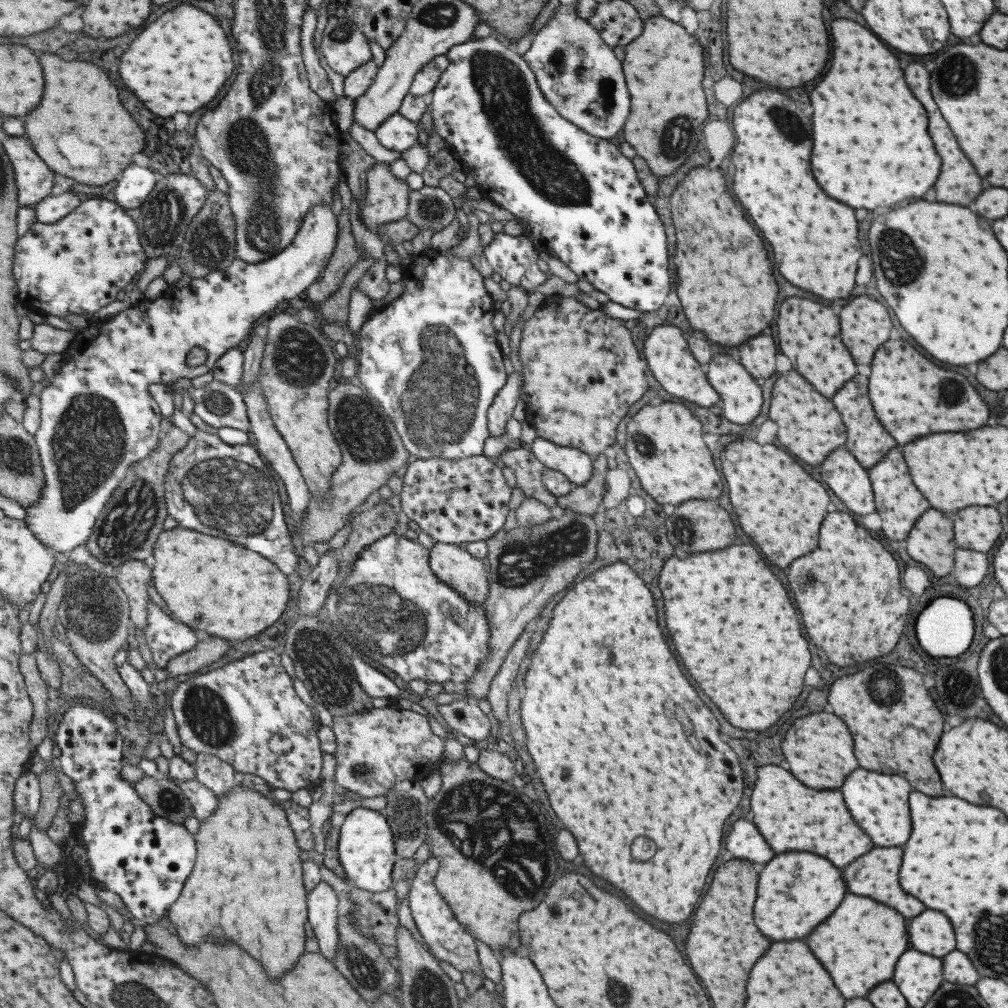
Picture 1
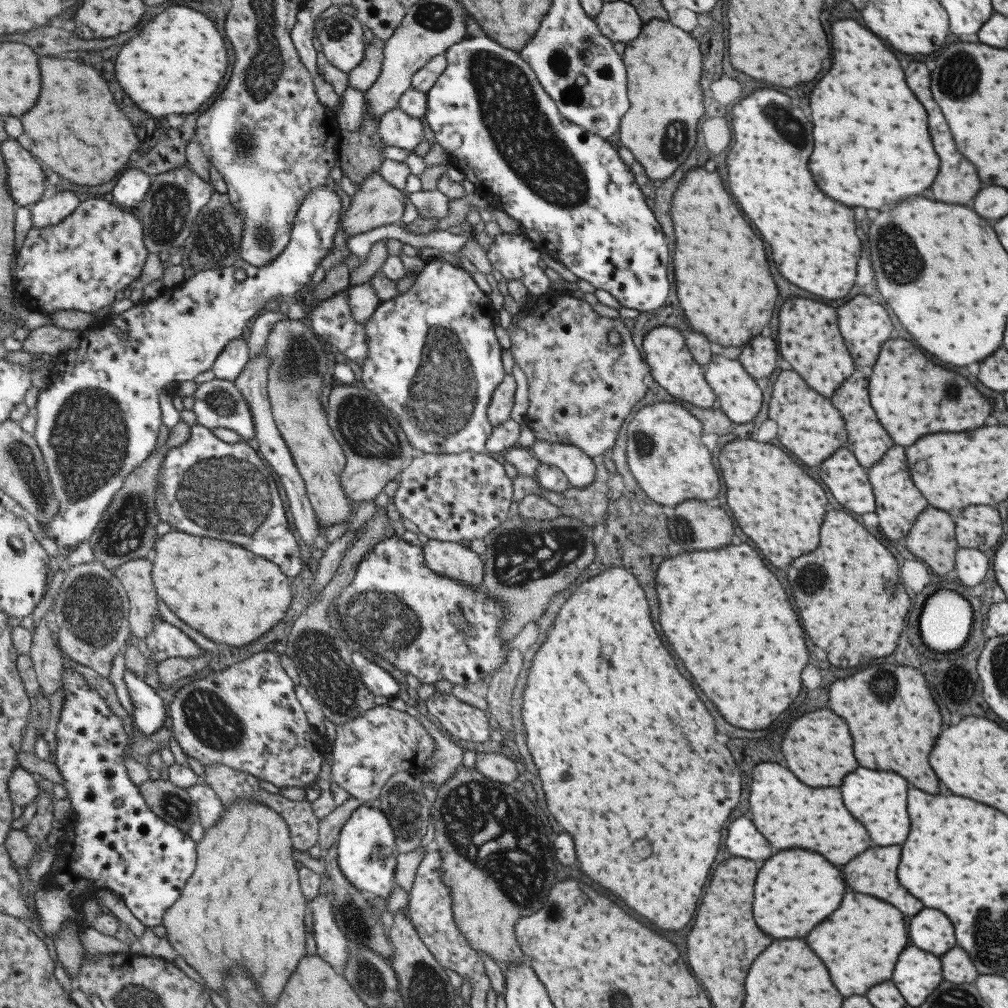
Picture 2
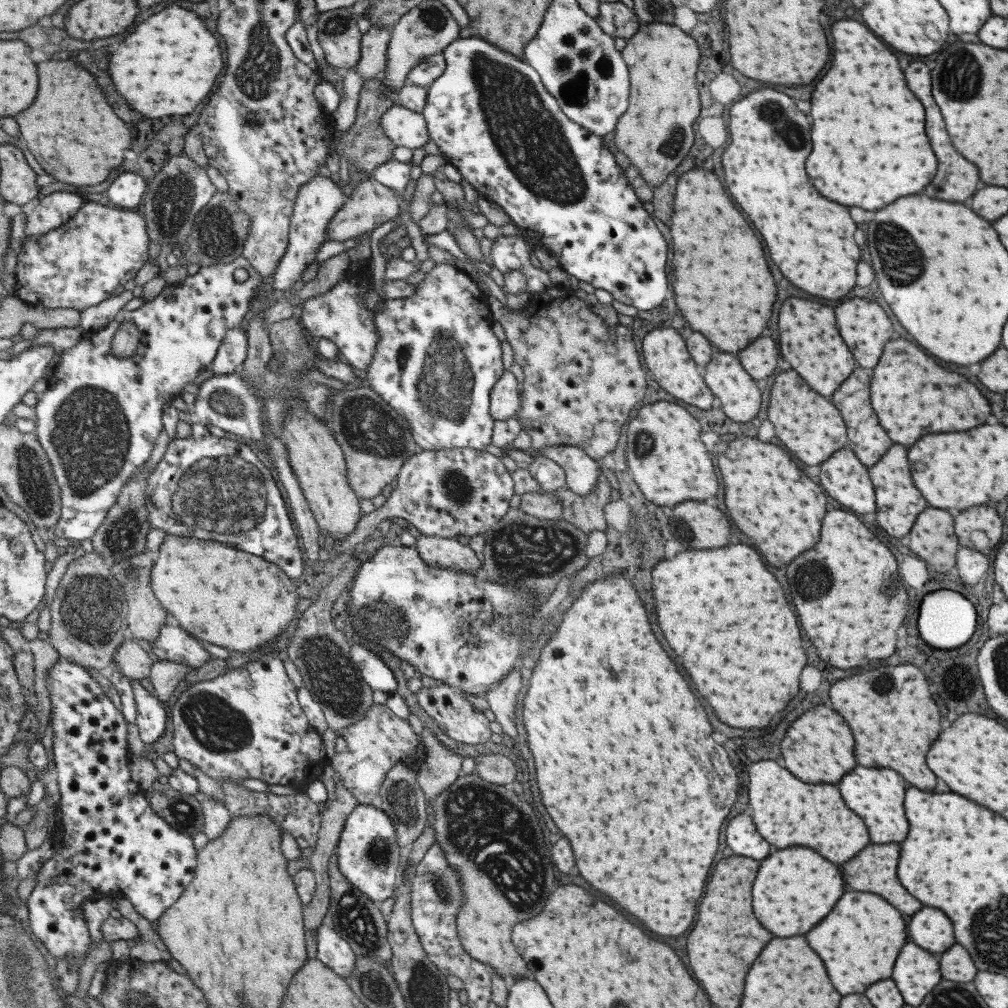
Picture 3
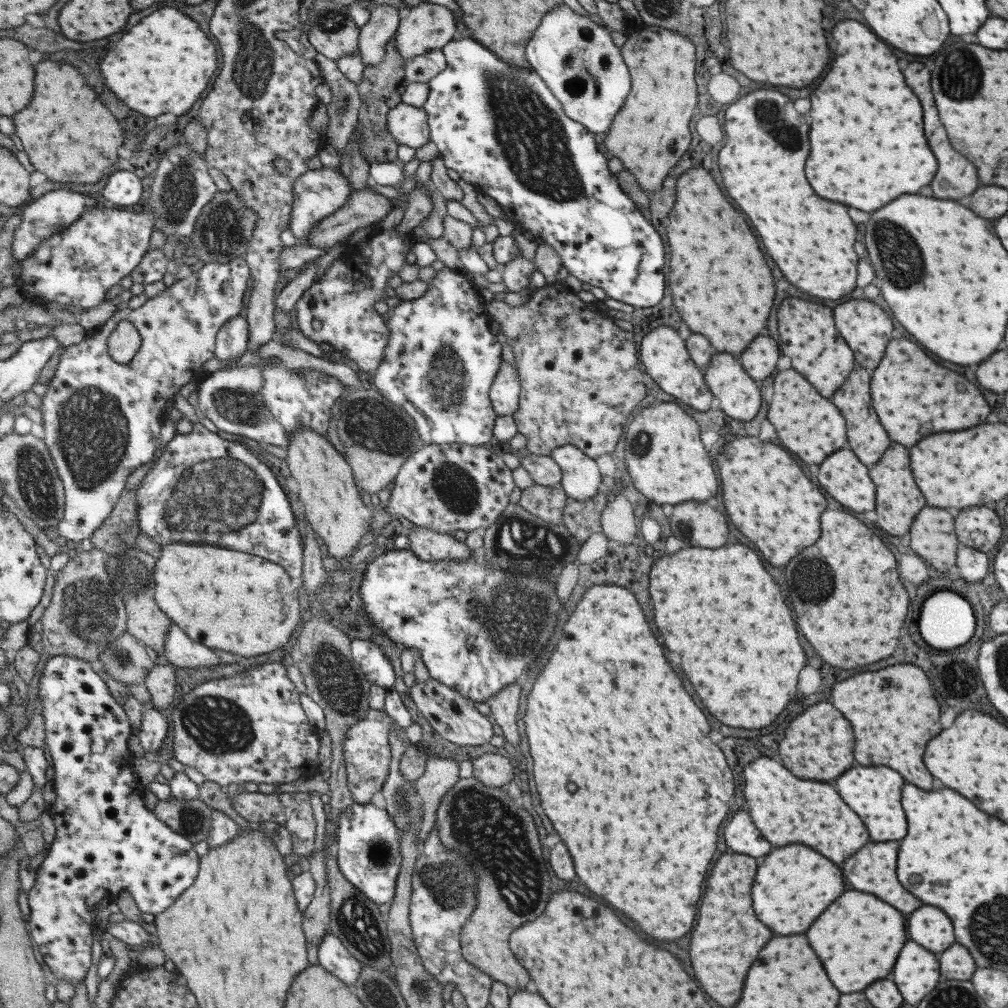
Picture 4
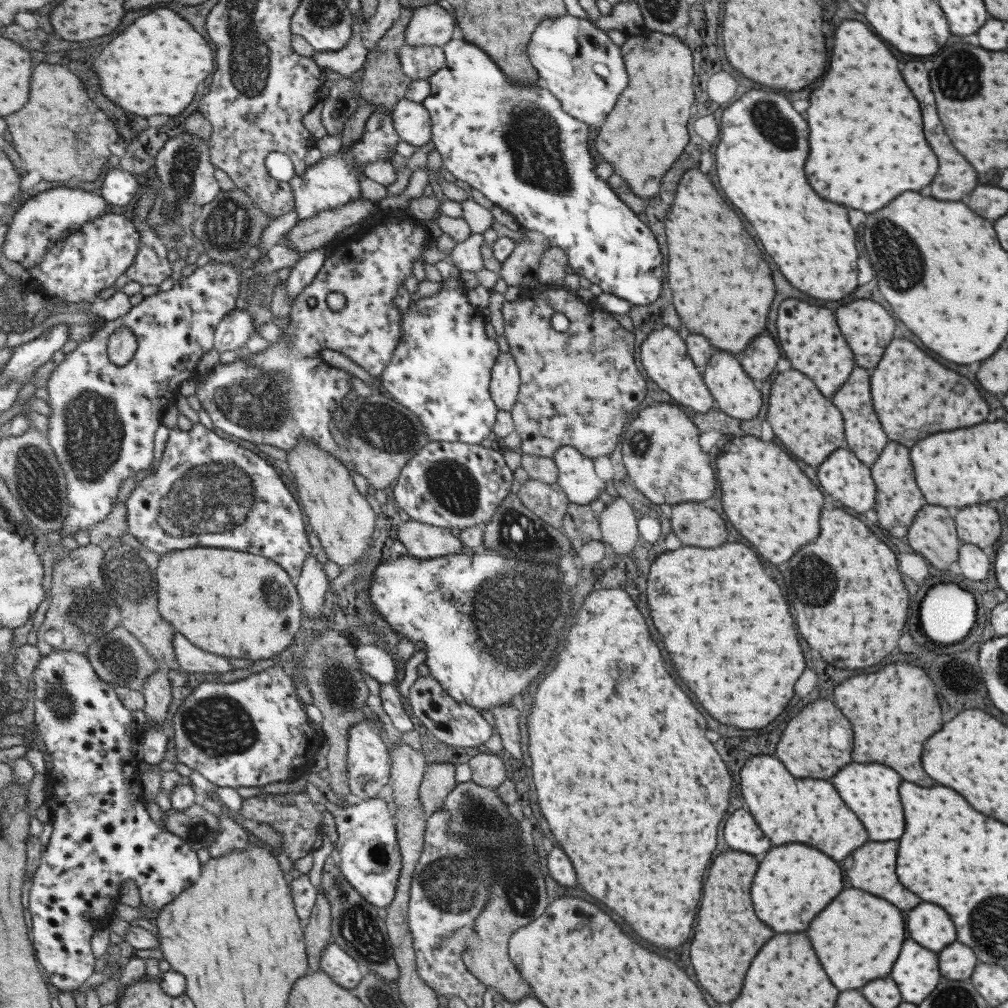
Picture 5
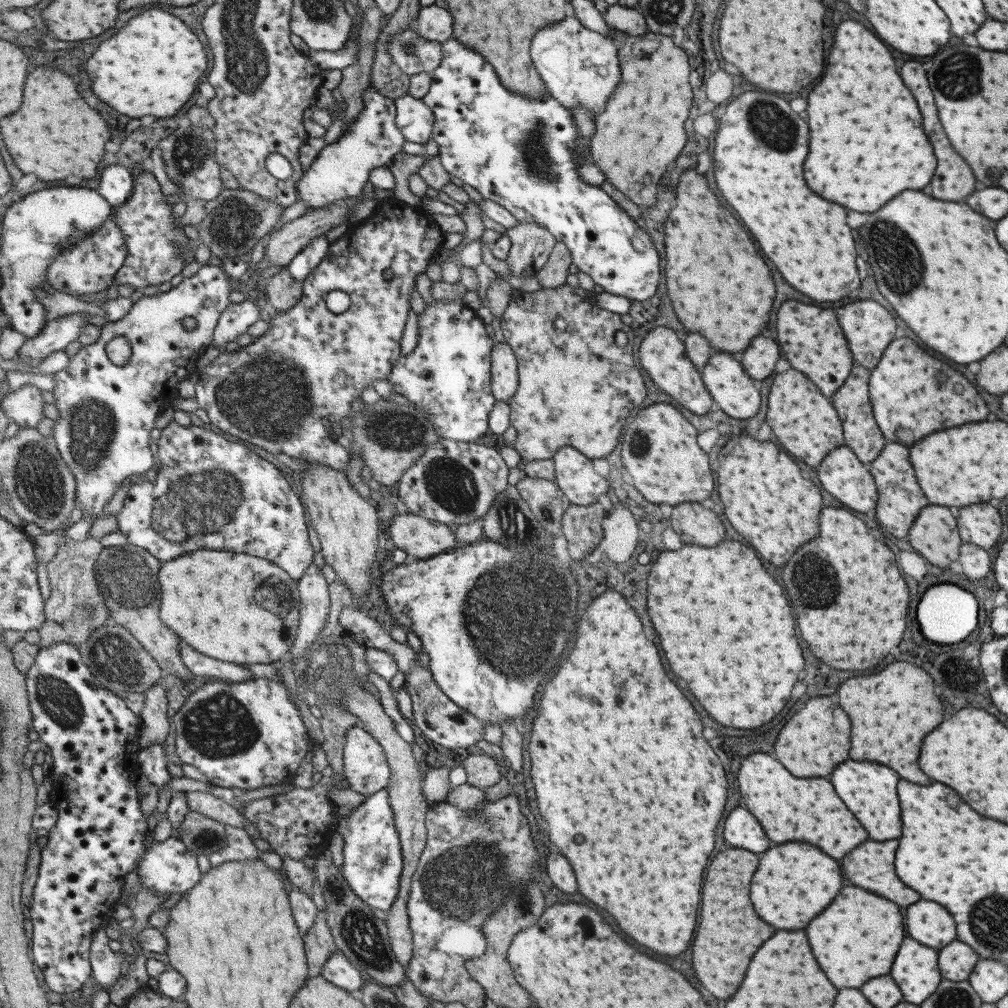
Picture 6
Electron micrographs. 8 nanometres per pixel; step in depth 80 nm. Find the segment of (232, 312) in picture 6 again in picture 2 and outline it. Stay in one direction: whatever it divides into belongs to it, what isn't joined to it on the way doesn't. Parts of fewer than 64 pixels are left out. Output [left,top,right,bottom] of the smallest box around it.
[212,338,249,382]

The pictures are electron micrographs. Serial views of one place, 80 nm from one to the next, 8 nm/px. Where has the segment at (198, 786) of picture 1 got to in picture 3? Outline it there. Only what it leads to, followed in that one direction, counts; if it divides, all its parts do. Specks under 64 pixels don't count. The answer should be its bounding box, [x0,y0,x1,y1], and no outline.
[195,791,232,840]

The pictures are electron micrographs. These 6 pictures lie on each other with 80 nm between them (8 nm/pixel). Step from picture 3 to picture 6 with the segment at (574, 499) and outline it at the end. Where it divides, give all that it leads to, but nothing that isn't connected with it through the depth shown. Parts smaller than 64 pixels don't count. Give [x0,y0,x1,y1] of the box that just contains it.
[560,503,605,561]

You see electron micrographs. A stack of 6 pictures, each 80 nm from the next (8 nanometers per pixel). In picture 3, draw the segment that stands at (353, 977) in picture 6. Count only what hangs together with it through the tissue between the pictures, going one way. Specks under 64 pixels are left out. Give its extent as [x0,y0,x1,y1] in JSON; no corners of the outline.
[318,922,357,976]

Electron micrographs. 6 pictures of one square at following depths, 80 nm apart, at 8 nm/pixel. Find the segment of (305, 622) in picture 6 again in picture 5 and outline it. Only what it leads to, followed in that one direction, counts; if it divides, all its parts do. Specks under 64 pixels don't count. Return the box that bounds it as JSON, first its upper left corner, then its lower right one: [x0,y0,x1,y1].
[296,551,332,620]

